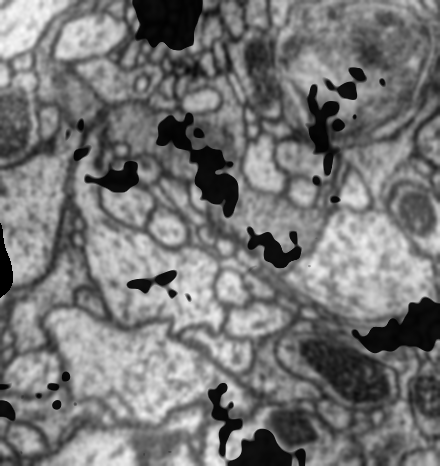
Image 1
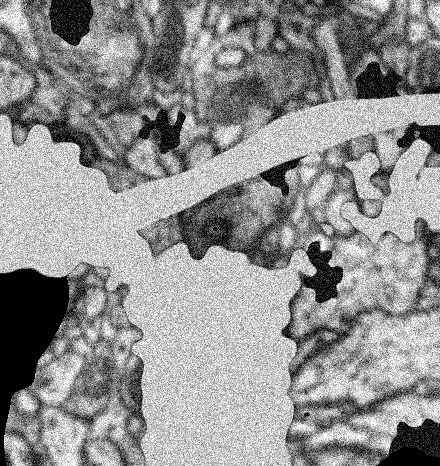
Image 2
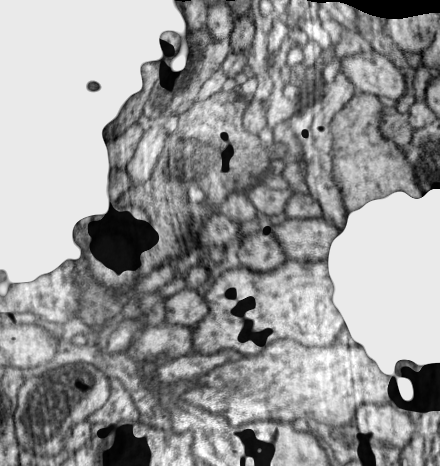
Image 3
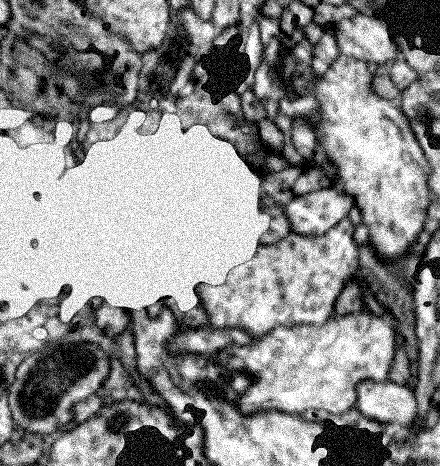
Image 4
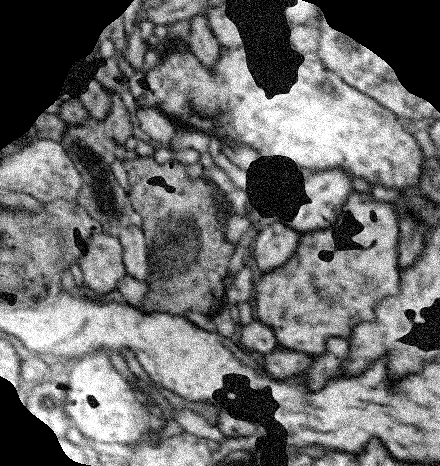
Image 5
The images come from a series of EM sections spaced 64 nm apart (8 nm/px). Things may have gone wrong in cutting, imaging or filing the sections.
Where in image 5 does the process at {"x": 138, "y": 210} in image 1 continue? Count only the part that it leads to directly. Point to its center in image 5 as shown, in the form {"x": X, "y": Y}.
{"x": 316, "y": 204}

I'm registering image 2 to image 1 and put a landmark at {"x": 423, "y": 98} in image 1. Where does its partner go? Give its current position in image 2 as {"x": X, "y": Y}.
{"x": 39, "y": 51}

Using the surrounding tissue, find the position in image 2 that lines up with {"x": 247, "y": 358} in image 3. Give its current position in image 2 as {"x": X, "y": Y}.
{"x": 349, "y": 334}

